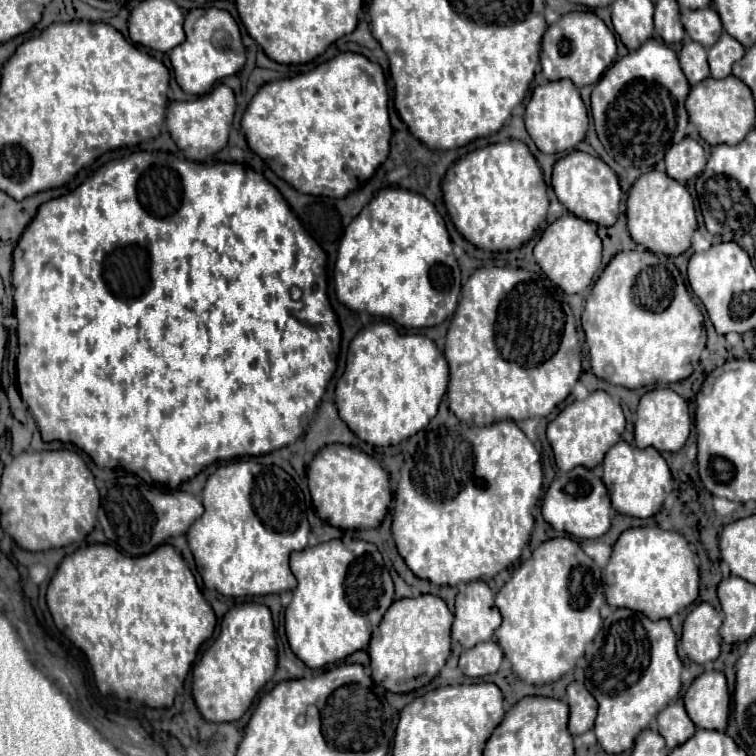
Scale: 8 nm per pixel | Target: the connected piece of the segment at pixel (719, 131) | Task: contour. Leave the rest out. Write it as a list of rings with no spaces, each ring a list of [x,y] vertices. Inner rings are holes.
[[[733,75],[725,79],[707,77],[705,81],[693,85],[685,105],[687,105],[689,121],[697,127],[699,135],[709,145],[719,145],[719,143],[737,145],[755,127],[755,101],[751,89]]]

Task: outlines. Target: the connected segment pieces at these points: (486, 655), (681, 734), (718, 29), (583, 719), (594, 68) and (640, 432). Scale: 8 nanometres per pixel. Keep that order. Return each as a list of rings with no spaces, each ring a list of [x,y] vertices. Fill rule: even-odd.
[[[483,641],[473,649],[467,649],[459,657],[459,669],[469,677],[483,677],[495,673],[501,667],[503,651],[495,641]]]
[[[681,701],[669,703],[657,715],[657,723],[659,723],[659,733],[667,741],[669,749],[679,747],[695,733],[695,725],[693,725],[693,721],[689,721],[689,715],[685,713],[685,707]]]
[[[707,7],[707,9],[683,9],[681,11],[681,21],[683,21],[683,27],[687,31],[687,35],[701,43],[705,49],[709,49],[717,39],[719,35],[723,33],[723,25],[721,25],[721,17],[715,9]]]
[[[569,683],[567,685],[567,701],[569,701],[569,731],[571,735],[581,735],[593,727],[593,721],[597,717],[597,701],[595,697],[585,689],[583,683]]]
[[[573,11],[563,15],[557,23],[549,25],[543,35],[541,45],[541,67],[543,75],[549,81],[557,79],[571,79],[577,87],[597,83],[605,69],[615,61],[617,55],[617,41],[611,29],[591,11]]]
[[[653,389],[647,391],[637,407],[637,421],[635,421],[635,445],[637,447],[655,447],[657,451],[679,451],[691,431],[691,415],[687,401],[679,397],[671,389]]]

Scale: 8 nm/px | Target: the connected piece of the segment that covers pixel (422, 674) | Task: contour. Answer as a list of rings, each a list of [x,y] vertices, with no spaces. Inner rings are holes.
[[[419,595],[395,601],[389,607],[389,613],[385,613],[381,625],[373,631],[369,643],[375,683],[393,693],[409,693],[427,685],[441,671],[451,653],[451,623],[453,613],[441,597]]]

